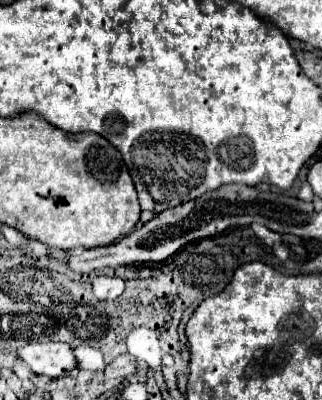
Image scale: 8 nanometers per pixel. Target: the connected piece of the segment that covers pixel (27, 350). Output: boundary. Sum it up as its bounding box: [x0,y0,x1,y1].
[19,342,77,380]

